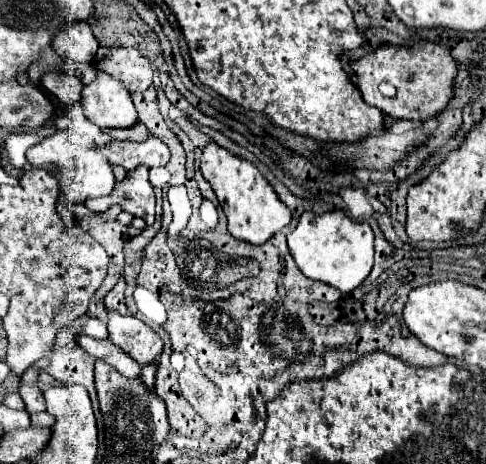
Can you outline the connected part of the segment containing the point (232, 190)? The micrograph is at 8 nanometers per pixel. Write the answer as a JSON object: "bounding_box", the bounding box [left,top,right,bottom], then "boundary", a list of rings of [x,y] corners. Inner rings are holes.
{"bounding_box":[200,141,292,245],"boundary":[[[210,141],[202,151],[200,171],[204,179],[212,185],[226,217],[228,217],[228,231],[252,245],[266,243],[276,231],[284,229],[292,221],[290,209],[280,201],[278,193],[270,185],[268,179],[256,169],[254,163],[232,155],[228,149]]]}

